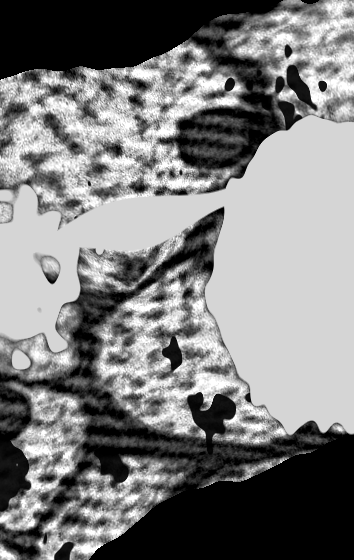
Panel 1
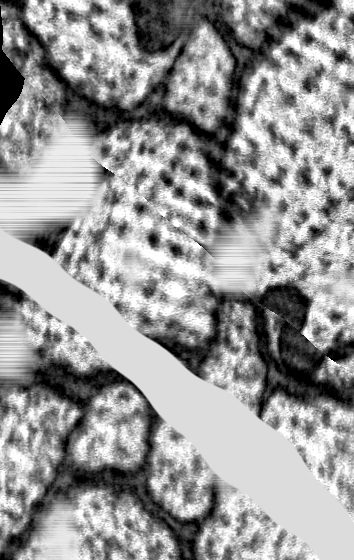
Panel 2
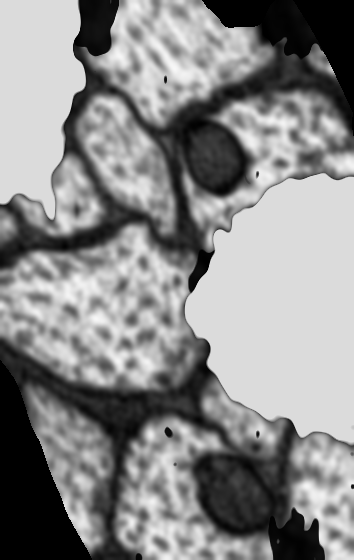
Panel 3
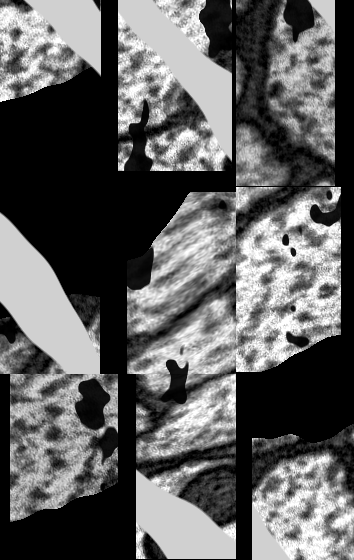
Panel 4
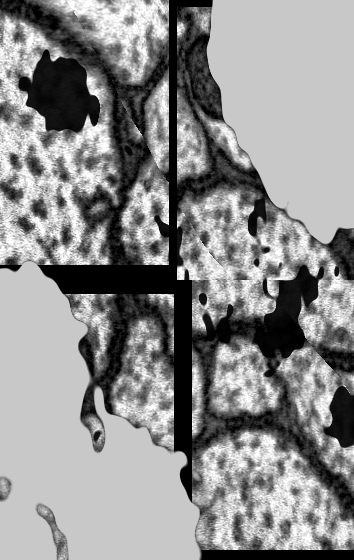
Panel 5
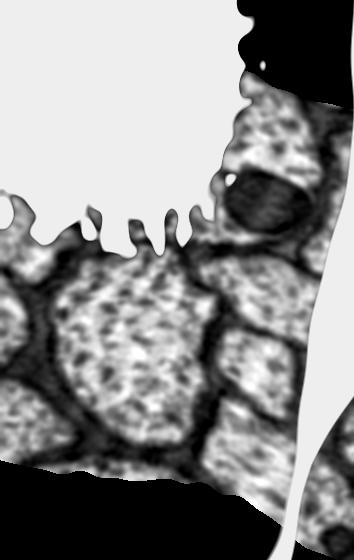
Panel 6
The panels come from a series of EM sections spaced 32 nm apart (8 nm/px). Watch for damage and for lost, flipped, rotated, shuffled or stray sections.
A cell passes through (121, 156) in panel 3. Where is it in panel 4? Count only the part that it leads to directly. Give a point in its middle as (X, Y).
(219, 412)

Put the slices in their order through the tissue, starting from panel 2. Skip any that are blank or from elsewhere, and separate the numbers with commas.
2, 5, 1, 6, 4, 3

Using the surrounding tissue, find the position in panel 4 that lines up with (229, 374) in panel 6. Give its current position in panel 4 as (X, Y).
(136, 364)

